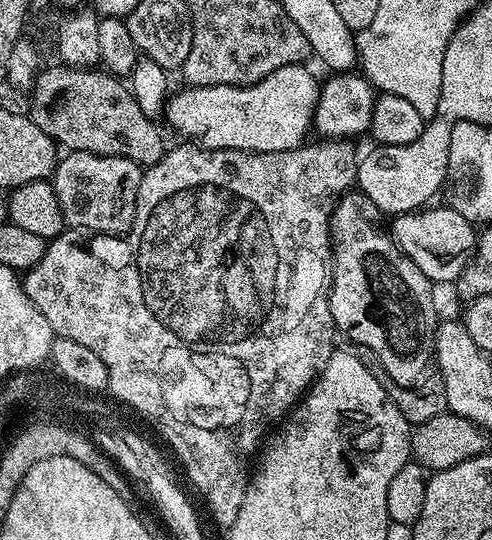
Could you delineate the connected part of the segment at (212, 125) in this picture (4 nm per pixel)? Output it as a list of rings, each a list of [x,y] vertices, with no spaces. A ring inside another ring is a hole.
[[[303,64],[281,66],[255,84],[241,86],[183,86],[179,93],[168,99],[165,121],[173,131],[187,142],[194,142],[201,148],[224,148],[238,152],[284,152],[299,147],[308,139],[315,119],[315,107],[319,101],[320,81]]]

